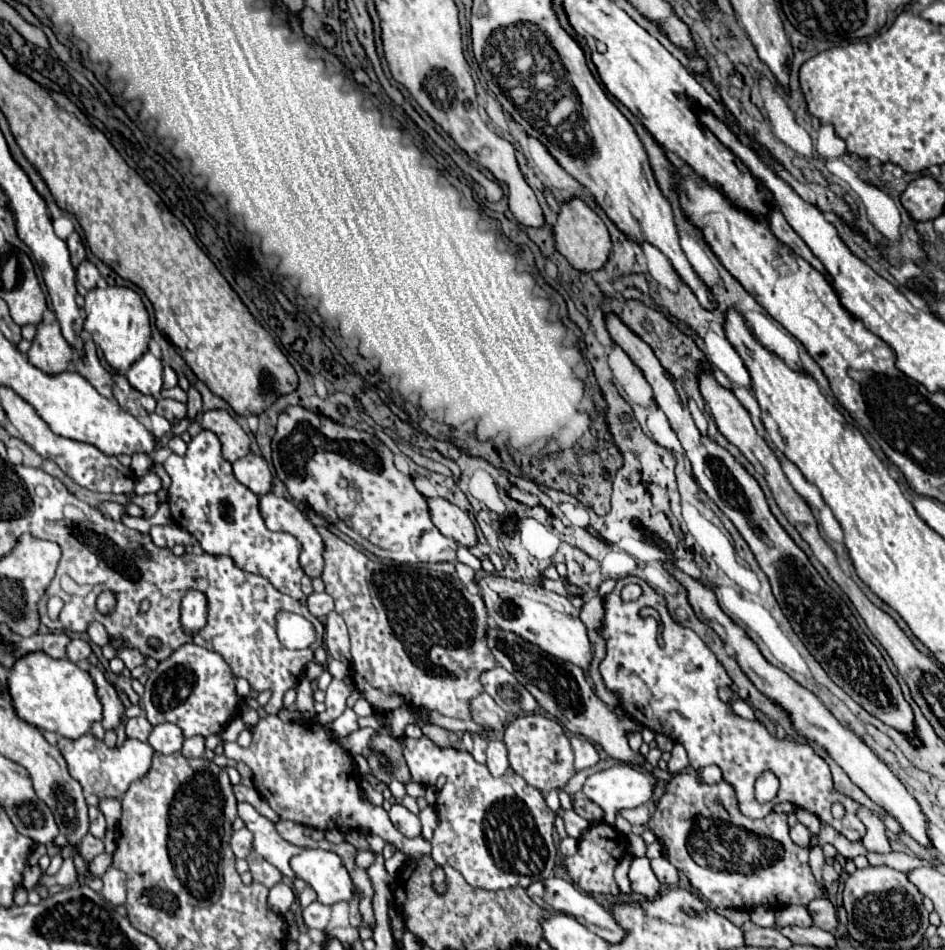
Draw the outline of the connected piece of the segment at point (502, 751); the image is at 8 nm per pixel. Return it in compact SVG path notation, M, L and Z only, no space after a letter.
M490 739L488 749L486 749L486 755L488 755L488 761L486 761L488 771L494 777L500 777L500 775L504 775L510 769L508 751L506 751L506 745L500 739Z

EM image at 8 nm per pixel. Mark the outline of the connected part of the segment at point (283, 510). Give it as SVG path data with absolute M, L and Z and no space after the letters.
M274 493L260 497L260 511L270 531L286 531L292 533L304 547L300 555L300 565L308 577L320 577L324 567L324 541L316 527L306 519L306 515L284 497L276 497Z

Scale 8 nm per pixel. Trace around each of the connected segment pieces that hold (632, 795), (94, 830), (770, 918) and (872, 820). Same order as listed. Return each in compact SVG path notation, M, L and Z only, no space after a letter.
M618 763L610 769L598 771L584 781L584 795L606 813L614 815L622 809L644 805L652 797L656 777L648 771Z
M90 807L88 809L88 817L90 817L90 833L94 837L104 837L106 821L104 821L104 815L98 811L98 807Z
M756 907L750 911L750 919L758 927L774 927L774 913L766 907Z
M860 807L858 809L858 819L866 825L866 835L864 835L864 839L862 839L862 843L864 843L864 847L868 849L868 851L876 851L876 853L890 853L892 849L890 849L890 843L888 843L888 839L886 839L886 827L884 827L884 823L882 823L882 819L876 815L876 813L872 813L872 811L868 811L866 807Z

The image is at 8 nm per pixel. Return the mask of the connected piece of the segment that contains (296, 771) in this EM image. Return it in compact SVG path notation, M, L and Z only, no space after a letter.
M266 715L252 727L252 745L248 749L242 749L238 743L232 743L232 741L222 741L222 747L224 747L226 757L234 761L242 761L252 769L256 791L268 801L268 805L280 815L280 819L288 819L288 821L294 821L306 827L314 827L314 829L322 829L322 831L326 831L332 823L332 829L340 829L340 831L358 829L362 833L376 833L386 843L396 845L402 853L406 853L412 859L430 855L430 843L424 837L414 837L414 839L404 837L390 823L388 813L382 807L376 807L362 797L360 783L354 777L354 761L350 753L342 749L342 745L336 741L336 737L326 727L318 723L298 723L298 721L284 723L278 715Z

